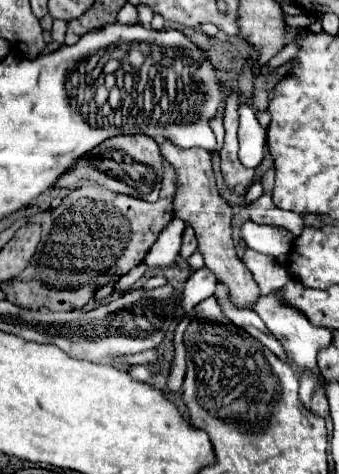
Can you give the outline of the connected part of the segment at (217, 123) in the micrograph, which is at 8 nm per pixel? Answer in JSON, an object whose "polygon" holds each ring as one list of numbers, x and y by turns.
{"polygon":[[225,104,217,110,216,115,210,120,210,126,213,128,213,132,215,132,215,136,217,136,217,148,211,152,211,156,213,156,213,160,217,160,217,152,221,150,221,146,223,146,223,119,224,119,224,110]]}

